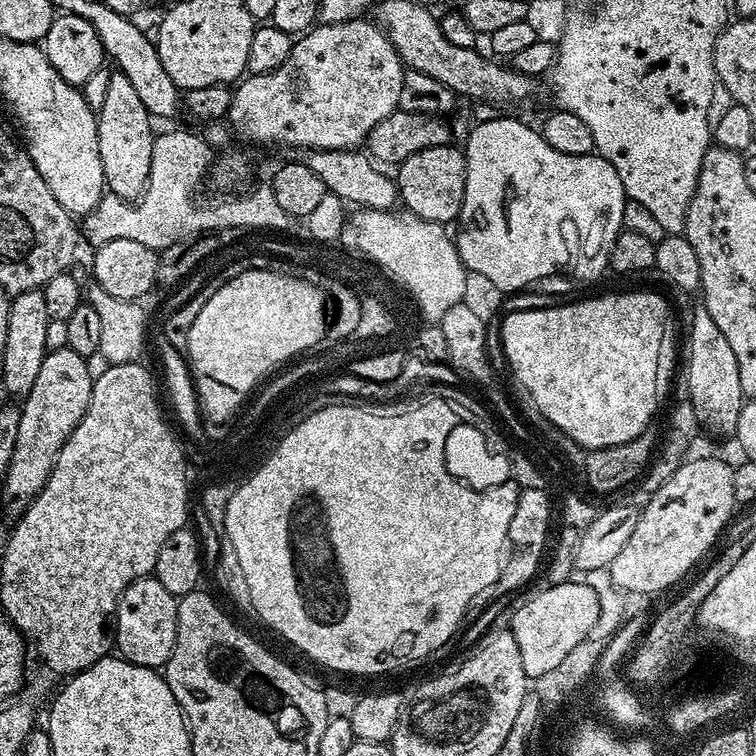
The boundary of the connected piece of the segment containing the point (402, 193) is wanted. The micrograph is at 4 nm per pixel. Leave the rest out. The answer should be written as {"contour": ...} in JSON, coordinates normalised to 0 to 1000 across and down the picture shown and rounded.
{"contour":[[[597,189],[569,193],[537,209],[522,229],[521,237],[533,274],[548,286],[556,286],[575,296],[597,298],[608,284],[616,251],[616,214],[614,202]]]}

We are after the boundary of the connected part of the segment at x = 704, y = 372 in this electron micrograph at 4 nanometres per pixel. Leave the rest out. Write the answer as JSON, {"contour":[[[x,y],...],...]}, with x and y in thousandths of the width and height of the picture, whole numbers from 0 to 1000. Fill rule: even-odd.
{"contour":[[[921,399],[913,415],[910,442],[910,479],[907,481],[907,521],[921,548],[925,565],[947,577],[970,578],[976,561],[980,538],[987,532],[978,504],[976,479],[966,452],[956,446],[930,399]]]}

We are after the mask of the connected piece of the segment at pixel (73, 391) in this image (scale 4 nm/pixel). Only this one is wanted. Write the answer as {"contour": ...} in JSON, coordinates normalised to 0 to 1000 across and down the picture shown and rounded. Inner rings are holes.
{"contour":[[[86,459],[63,464],[58,470],[56,489],[50,489],[50,500],[45,511],[40,511],[37,522],[30,525],[26,540],[26,557],[24,558],[24,585],[19,590],[19,606],[13,608],[13,616],[3,627],[5,635],[5,651],[13,660],[21,661],[16,667],[17,679],[32,676],[34,668],[50,655],[56,643],[69,626],[71,611],[87,585],[87,579],[108,558],[108,548],[114,548],[114,537],[119,537],[119,521],[122,520],[122,504],[124,492],[116,488],[118,478],[103,470],[97,460]]]}

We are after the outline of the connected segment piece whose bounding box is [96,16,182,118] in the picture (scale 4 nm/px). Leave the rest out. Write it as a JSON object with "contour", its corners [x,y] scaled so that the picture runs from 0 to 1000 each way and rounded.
{"contour":[[[167,21],[142,22],[140,30],[128,33],[130,50],[135,56],[142,78],[153,83],[152,89],[177,114],[177,120],[183,123],[183,131],[188,140],[202,156],[212,153],[228,153],[241,143],[241,122],[234,116],[233,110],[220,98],[220,87],[214,87],[214,77],[209,77],[209,66],[204,57],[202,49],[196,48],[179,32],[179,25]]]}

